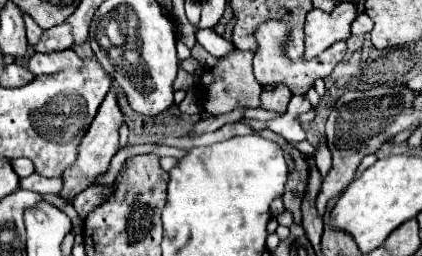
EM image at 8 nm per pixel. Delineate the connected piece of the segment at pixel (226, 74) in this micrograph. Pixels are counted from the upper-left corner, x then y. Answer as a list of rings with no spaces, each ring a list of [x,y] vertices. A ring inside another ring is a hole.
[[[235,51],[221,57],[219,65],[211,69],[215,83],[203,93],[203,109],[211,115],[229,113],[237,107],[259,105],[261,85],[251,67],[251,51]]]

